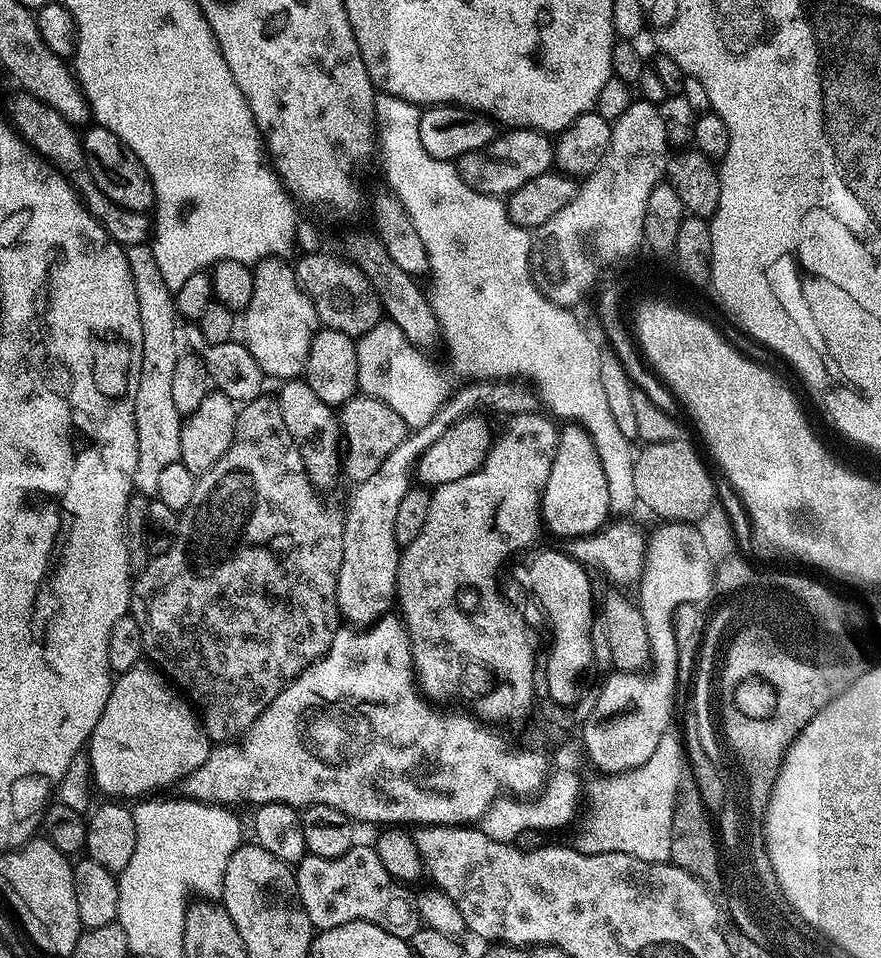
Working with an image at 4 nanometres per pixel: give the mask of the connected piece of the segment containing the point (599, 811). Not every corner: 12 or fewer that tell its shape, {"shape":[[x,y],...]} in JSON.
{"shape":[[685,745],[602,778],[581,852],[671,861]]}

